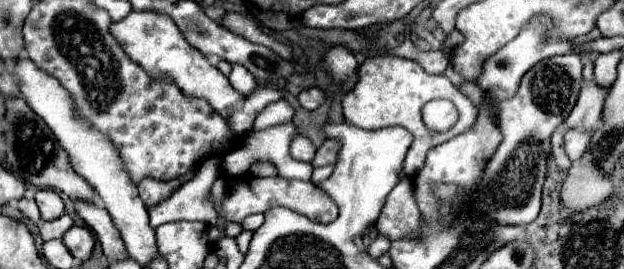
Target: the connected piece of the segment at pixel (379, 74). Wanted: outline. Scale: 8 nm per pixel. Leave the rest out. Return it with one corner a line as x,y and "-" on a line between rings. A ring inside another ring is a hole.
389,55
366,58
364,64
360,66
358,74
358,84
342,100
344,118
350,124
360,126
364,130
378,130
384,126
404,126
406,130
410,130
414,134
414,148
410,148
410,156
406,156
406,162
404,162
404,172
408,176
414,176
424,166
426,154
430,148
470,130
476,122
478,110
472,106
472,102
464,94
460,94
460,90
456,86
452,86
452,82
448,78
444,78
442,74
440,76
426,74
412,60
-
434,98
448,98
450,102
456,104
456,108
460,112
460,120
452,128
452,132
434,134
434,132
428,132
428,128
424,126
424,122
420,118
420,108
428,100
434,100

